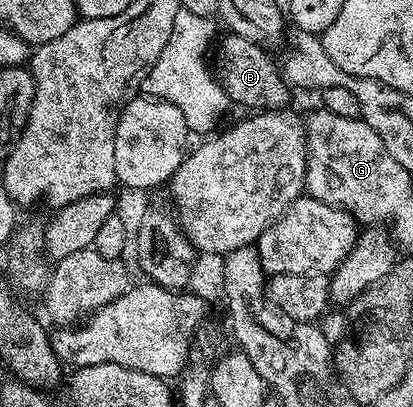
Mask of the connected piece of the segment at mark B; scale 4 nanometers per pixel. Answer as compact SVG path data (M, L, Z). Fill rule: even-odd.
M224 34L224 39L218 40L219 52L213 55L213 67L217 78L222 83L228 100L232 104L240 103L243 107L251 107L252 112L282 111L293 94L290 83L283 80L278 64L267 56L268 52L256 45L253 41L245 41L240 35Z

